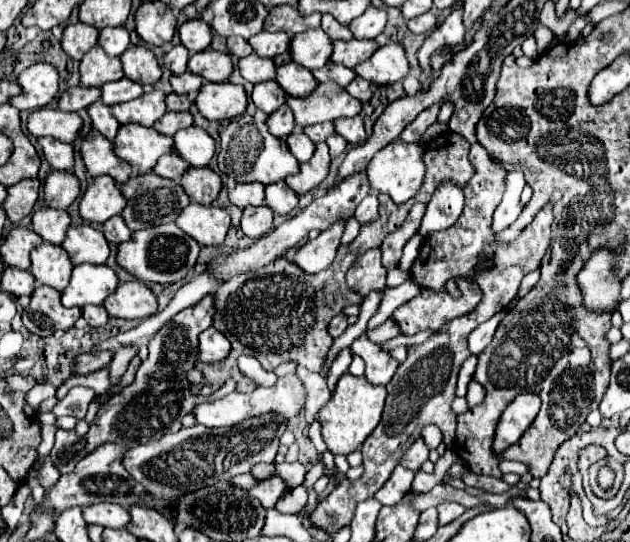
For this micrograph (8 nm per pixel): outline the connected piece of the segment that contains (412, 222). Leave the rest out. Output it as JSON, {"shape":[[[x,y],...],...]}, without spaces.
{"shape":[[[416,203],[416,205],[410,209],[404,225],[400,225],[400,229],[396,229],[394,233],[390,233],[390,235],[384,239],[384,243],[382,243],[382,265],[384,265],[386,269],[398,267],[400,257],[402,257],[402,249],[404,249],[404,243],[420,229],[420,221],[422,221],[424,209],[426,209],[424,203]]]}

